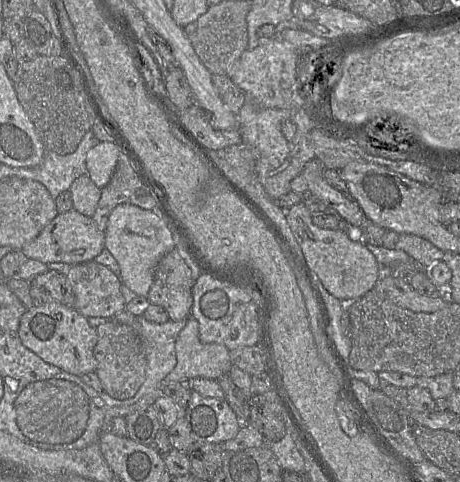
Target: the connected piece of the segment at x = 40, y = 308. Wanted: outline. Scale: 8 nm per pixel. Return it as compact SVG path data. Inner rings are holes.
M59 303L36 304L22 315L19 324L19 337L22 344L45 362L67 373L81 376L95 372L97 361L94 347L97 344L96 328L75 308Z

